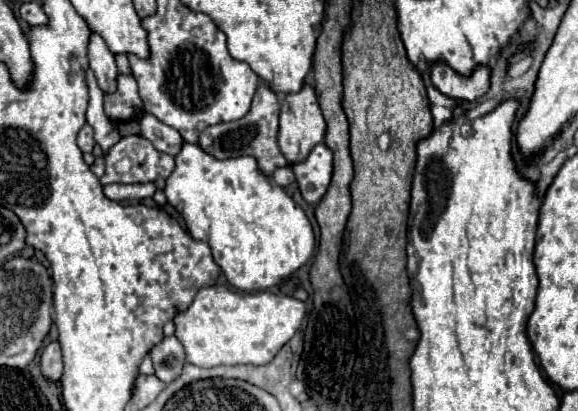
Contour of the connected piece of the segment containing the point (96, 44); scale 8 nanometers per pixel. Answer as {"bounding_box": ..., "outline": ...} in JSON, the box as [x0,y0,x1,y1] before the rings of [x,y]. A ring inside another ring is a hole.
{"bounding_box":[87,32,117,92],"outline":[[[91,32],[91,36],[89,36],[87,58],[89,58],[91,70],[97,76],[97,82],[101,86],[101,90],[103,92],[113,92],[115,78],[117,78],[115,58],[113,58],[113,52],[107,48],[105,40],[97,32]]]}

